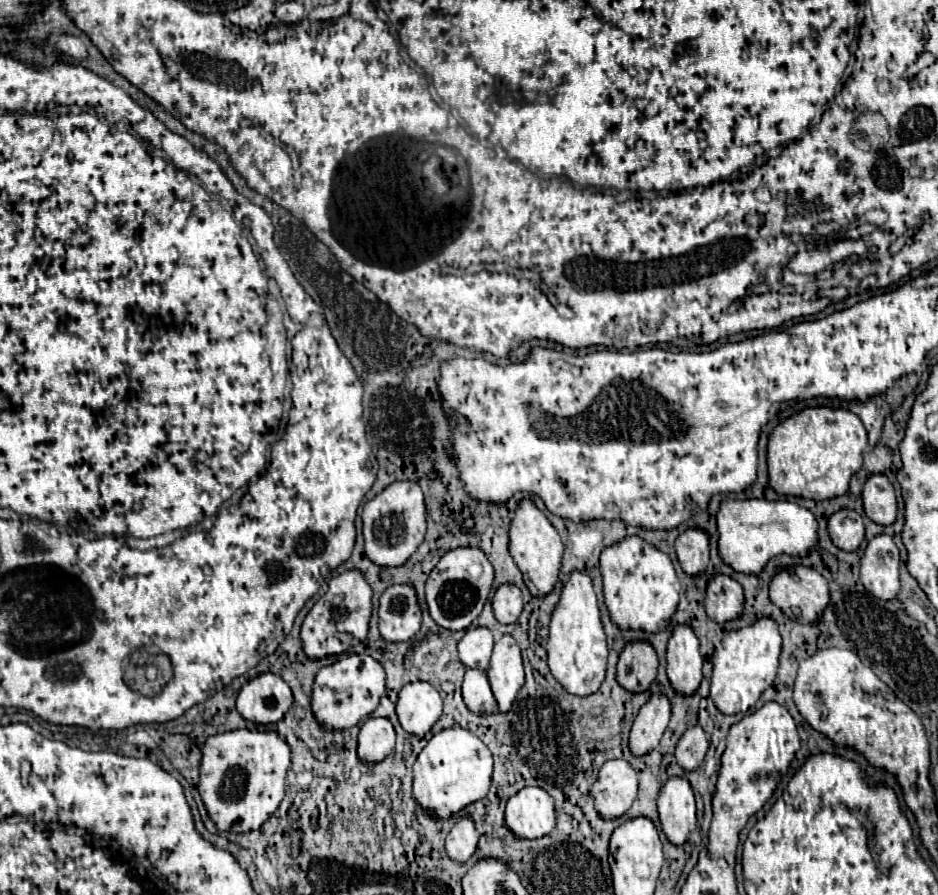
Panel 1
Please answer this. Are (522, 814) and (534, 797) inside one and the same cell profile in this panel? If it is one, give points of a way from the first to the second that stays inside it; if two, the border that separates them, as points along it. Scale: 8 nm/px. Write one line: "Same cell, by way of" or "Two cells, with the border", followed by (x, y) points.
Same cell, by way of (527, 805)

